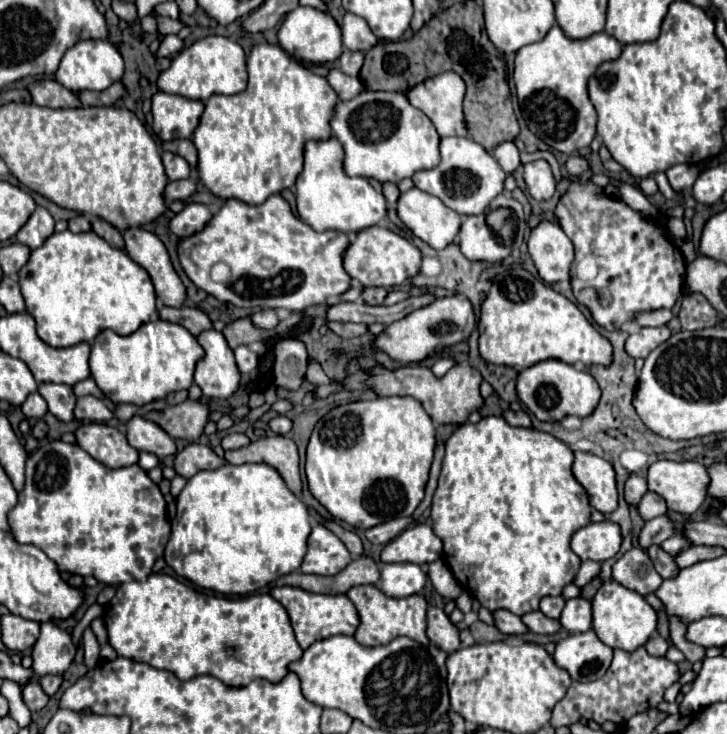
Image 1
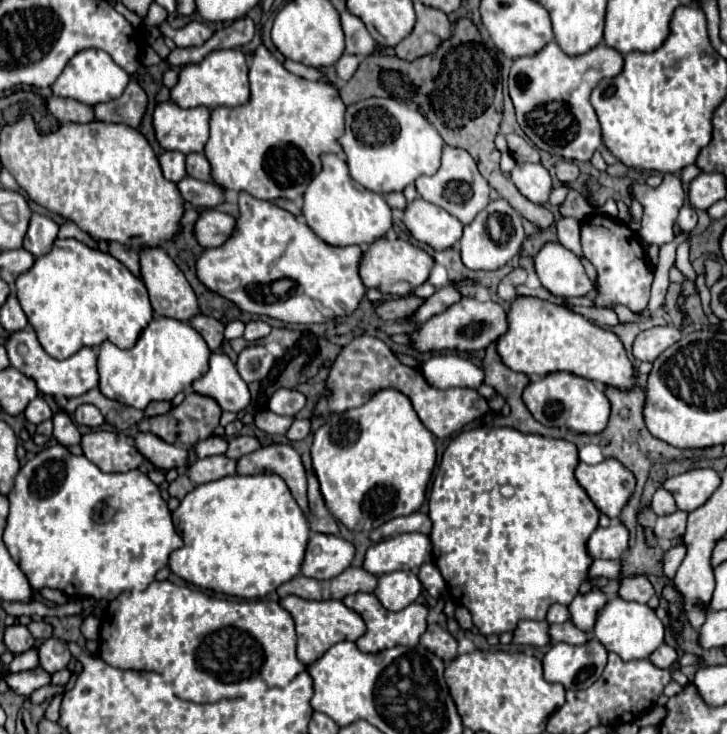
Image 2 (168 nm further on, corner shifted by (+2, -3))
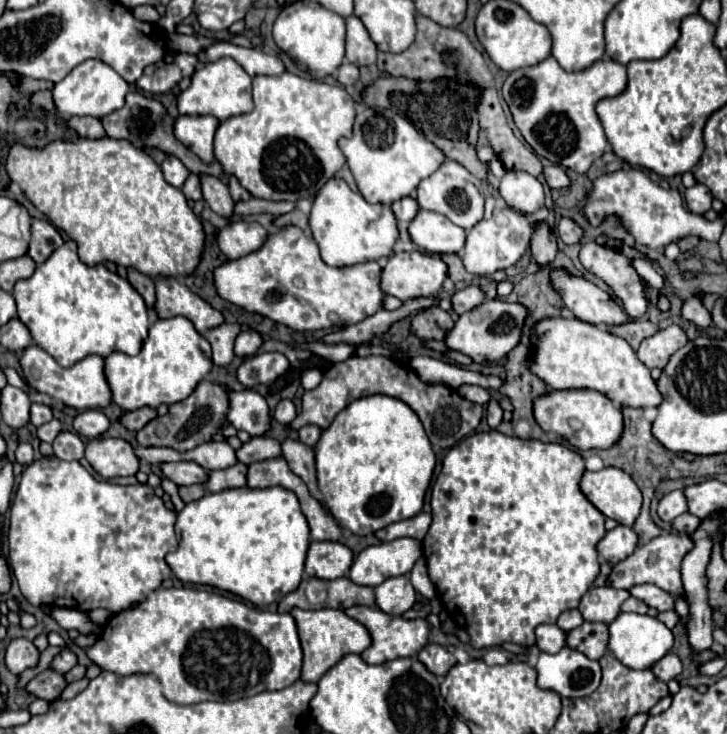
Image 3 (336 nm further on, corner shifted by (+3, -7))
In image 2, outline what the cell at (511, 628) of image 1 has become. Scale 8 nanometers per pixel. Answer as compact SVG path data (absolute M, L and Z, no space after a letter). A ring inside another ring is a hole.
M520 621L514 629L512 643L520 645L536 645L542 647L550 643L548 639L548 623L546 621Z

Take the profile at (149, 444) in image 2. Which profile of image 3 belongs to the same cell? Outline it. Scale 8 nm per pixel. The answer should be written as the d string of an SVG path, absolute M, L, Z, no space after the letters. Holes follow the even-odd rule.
M179 461L179 463L163 463L161 465L165 477L169 477L175 485L205 485L209 471L193 461Z

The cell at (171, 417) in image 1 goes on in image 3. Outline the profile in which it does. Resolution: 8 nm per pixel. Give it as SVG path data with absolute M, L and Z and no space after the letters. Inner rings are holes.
M201 381L197 389L183 401L169 405L169 413L163 417L155 417L149 421L139 433L137 441L143 447L171 447L175 451L189 451L201 443L211 441L211 437L221 429L225 423L229 409L229 395L223 385L217 381Z

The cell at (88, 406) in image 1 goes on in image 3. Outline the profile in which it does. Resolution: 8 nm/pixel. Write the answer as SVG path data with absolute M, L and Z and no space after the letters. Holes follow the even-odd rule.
M89 409L89 411L81 411L81 413L75 417L73 427L75 427L75 431L77 431L81 437L95 439L95 437L101 437L101 435L109 429L109 419L105 417L103 411L99 411L99 409Z

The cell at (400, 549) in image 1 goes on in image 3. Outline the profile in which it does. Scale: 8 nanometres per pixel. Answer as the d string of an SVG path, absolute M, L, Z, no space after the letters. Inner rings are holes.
M409 537L367 547L353 561L349 579L357 585L375 587L389 577L409 573L421 555L421 541Z

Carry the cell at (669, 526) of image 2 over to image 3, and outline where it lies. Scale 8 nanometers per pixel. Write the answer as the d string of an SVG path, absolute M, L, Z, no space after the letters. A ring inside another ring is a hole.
M683 513L683 515L679 515L679 517L673 521L673 529L679 531L679 533L691 535L691 533L699 527L699 523L701 523L699 517L695 517L695 515L691 515L691 513Z

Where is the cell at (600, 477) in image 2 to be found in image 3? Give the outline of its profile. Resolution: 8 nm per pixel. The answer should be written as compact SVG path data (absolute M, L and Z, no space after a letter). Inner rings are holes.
M603 467L601 471L585 471L581 479L585 497L609 519L621 525L633 525L641 511L641 491L631 475L617 467Z

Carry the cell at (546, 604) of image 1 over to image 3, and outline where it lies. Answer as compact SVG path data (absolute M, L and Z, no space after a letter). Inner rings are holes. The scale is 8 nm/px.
M569 609L569 611L563 611L557 619L557 625L563 629L563 631L571 631L575 627L579 627L583 623L583 615L579 613L579 609Z

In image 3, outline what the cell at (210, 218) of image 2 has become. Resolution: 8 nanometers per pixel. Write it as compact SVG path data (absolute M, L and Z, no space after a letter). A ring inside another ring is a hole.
M235 221L219 231L217 243L219 243L219 249L229 259L239 259L257 251L265 243L267 237L269 237L269 231L263 225Z

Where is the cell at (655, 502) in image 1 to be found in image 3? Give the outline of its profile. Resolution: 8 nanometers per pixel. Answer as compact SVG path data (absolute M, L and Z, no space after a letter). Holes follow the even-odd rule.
M671 491L669 495L665 495L661 501L659 501L659 507L657 507L657 513L663 521L673 521L675 517L683 515L687 511L687 499L683 495L683 491Z

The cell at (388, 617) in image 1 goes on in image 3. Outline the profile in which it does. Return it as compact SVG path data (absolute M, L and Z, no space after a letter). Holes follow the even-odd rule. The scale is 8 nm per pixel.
M351 607L345 613L349 617L353 617L355 621L359 621L361 625L365 625L365 629L369 631L373 643L371 643L369 649L365 649L361 653L361 657L363 657L363 661L367 661L371 665L381 665L381 663L387 663L387 661L393 661L393 659L399 659L399 657L411 657L417 651L421 651L421 647L425 647L427 637L429 637L429 623L423 618L407 621L403 617L387 615L387 613L383 613L381 609L375 609L375 607Z

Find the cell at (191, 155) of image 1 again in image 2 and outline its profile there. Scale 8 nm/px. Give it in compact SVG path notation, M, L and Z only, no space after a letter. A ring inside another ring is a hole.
M190 153L186 155L186 171L190 177L200 179L200 181L210 181L210 163L202 153Z

